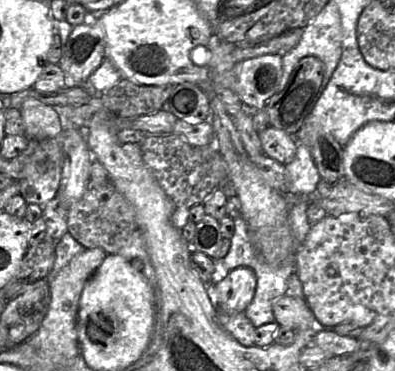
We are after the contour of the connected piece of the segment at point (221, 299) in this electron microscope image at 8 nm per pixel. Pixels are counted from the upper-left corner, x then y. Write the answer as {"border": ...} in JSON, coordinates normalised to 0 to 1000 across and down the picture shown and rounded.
{"border":[[[600,720],[582,730],[565,752],[529,771],[527,776],[537,787],[539,819],[549,849],[554,849],[554,836],[570,838],[577,846],[618,841],[641,806],[648,771],[648,739],[630,720]]]}

